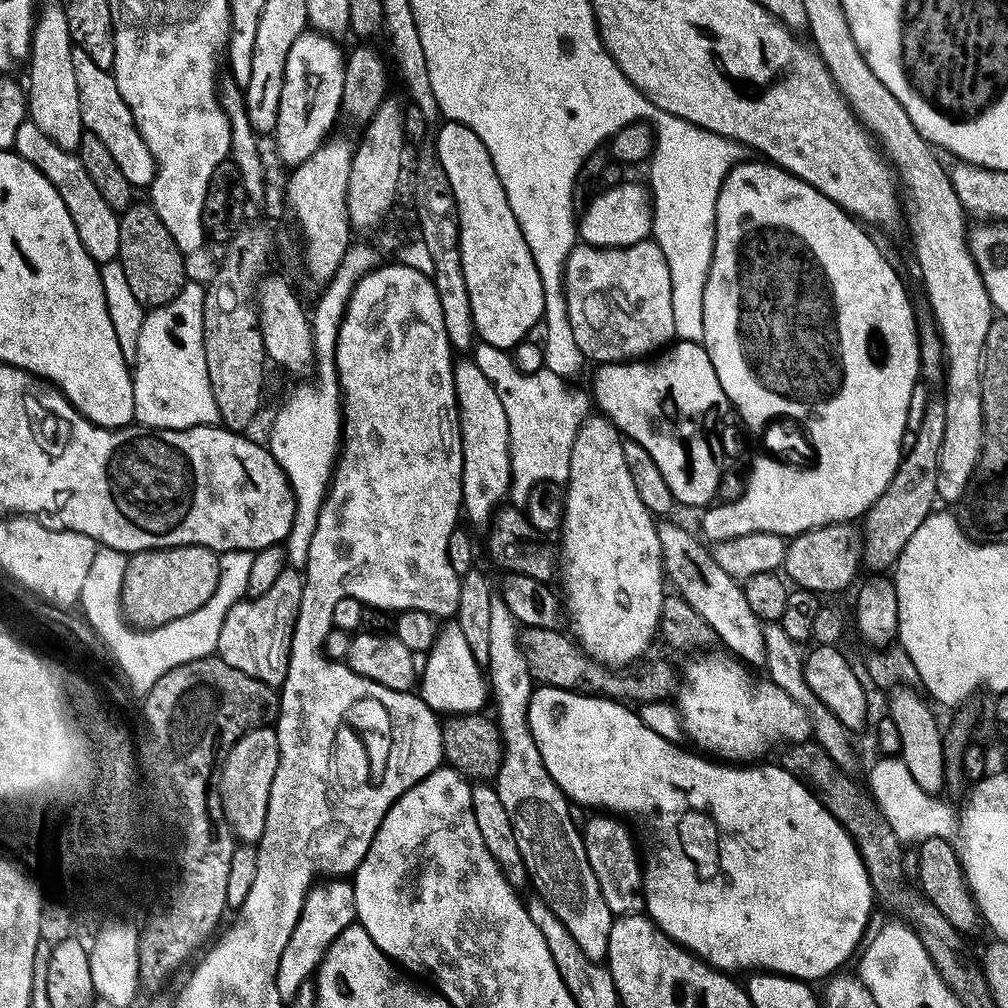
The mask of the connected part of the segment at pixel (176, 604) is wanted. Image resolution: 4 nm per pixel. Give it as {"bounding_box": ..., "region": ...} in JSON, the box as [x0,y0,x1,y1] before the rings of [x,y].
{"bounding_box":[120,546,220,630],"region":[[[178,546],[133,552],[128,556],[126,578],[122,578],[120,607],[124,609],[124,618],[137,630],[186,618],[186,614],[194,614],[214,594],[219,577],[220,557],[209,548]]]}

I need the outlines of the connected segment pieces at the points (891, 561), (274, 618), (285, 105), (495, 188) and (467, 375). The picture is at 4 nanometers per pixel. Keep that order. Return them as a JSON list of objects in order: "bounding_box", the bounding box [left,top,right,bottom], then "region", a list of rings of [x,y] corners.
[{"bounding_box":[862,399,946,574],"region":[[[943,399],[932,400],[920,412],[920,421],[915,421],[915,445],[909,453],[901,455],[900,465],[894,478],[882,490],[871,508],[862,517],[864,538],[863,563],[873,568],[876,574],[883,573],[895,565],[906,542],[914,538],[914,530],[926,522],[926,518],[938,504],[938,450],[942,450],[942,437],[946,434],[946,406]]]},{"bounding_box":[216,566,303,689],"region":[[[288,566],[275,579],[270,590],[261,596],[238,601],[230,614],[226,614],[226,622],[222,622],[222,634],[218,634],[216,652],[220,659],[234,666],[234,670],[242,670],[242,674],[250,674],[250,678],[258,678],[272,688],[279,689],[288,673],[290,646],[303,589],[303,575],[295,567]]]},{"bounding_box":[274,30,345,166],"region":[[[305,30],[294,46],[290,46],[290,54],[286,57],[286,78],[282,86],[282,102],[278,102],[278,122],[274,139],[276,139],[276,152],[280,160],[287,166],[295,166],[306,162],[310,154],[314,154],[329,139],[332,127],[336,124],[336,116],[341,115],[342,82],[344,81],[345,49],[340,49],[335,39],[325,36],[322,32]]]},{"bounding_box":[434,122,544,350],"region":[[[444,122],[440,126],[434,147],[456,200],[462,274],[466,274],[476,335],[483,343],[511,350],[544,319],[542,278],[538,278],[538,266],[530,258],[530,246],[526,246],[510,202],[506,202],[506,190],[502,190],[498,170],[494,170],[490,150],[482,146],[482,138],[461,124]]]},{"bounding_box":[453,359,511,527],"region":[[[457,359],[453,372],[456,405],[459,408],[459,432],[462,434],[462,508],[465,517],[468,516],[474,525],[485,527],[495,515],[503,501],[501,499],[511,491],[509,422],[492,380],[478,370],[475,359]]]}]

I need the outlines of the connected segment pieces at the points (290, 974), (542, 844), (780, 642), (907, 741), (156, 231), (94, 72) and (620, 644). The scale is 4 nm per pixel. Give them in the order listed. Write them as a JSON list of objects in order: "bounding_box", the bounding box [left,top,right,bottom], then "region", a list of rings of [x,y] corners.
[{"bounding_box":[277,878,356,1002],"region":[[[324,878],[309,888],[304,895],[304,905],[294,926],[294,934],[290,934],[290,942],[286,942],[286,950],[282,950],[281,962],[277,970],[278,994],[287,1002],[298,994],[298,990],[313,979],[326,950],[356,920],[356,903],[351,883],[344,878]]]},{"bounding_box":[486,596,614,961],"region":[[[494,596],[490,604],[490,658],[486,665],[492,702],[496,704],[494,716],[502,740],[502,760],[494,787],[514,827],[537,895],[558,914],[562,926],[574,934],[574,942],[578,942],[592,960],[603,961],[608,955],[608,927],[614,917],[603,901],[602,890],[598,890],[598,880],[586,858],[583,835],[572,824],[570,802],[550,778],[530,734],[528,710],[536,684],[519,644],[519,631],[503,597]]]},{"bounding_box":[762,622,852,769],"region":[[[768,622],[763,627],[766,658],[762,668],[763,671],[768,671],[765,672],[767,679],[782,690],[786,690],[786,694],[790,694],[792,704],[795,707],[800,707],[812,719],[812,732],[816,735],[813,736],[815,743],[821,744],[826,750],[826,754],[830,754],[830,758],[834,758],[834,762],[839,764],[841,768],[851,769],[852,744],[848,741],[850,732],[844,728],[842,722],[831,713],[831,710],[815,696],[810,686],[807,685],[804,673],[805,653],[800,652],[801,645],[794,638],[790,638],[790,634],[786,634],[786,630],[782,630],[782,626],[778,622]]]},{"bounding_box":[886,686,945,794],"region":[[[912,686],[891,689],[889,696],[892,697],[888,700],[886,716],[893,720],[895,729],[898,730],[901,739],[898,756],[906,762],[906,770],[910,770],[910,778],[914,778],[914,782],[918,782],[918,786],[922,786],[924,792],[940,794],[945,791],[942,724],[936,721],[935,714],[928,709],[929,701],[916,691],[917,689]]]},{"bounding_box":[118,202,185,310],"region":[[[133,202],[119,213],[120,229],[118,230],[118,259],[122,270],[126,270],[126,283],[134,298],[145,310],[158,306],[166,306],[184,289],[185,253],[178,250],[174,238],[170,238],[170,230],[162,226],[162,218],[153,210],[151,203]]]},{"bounding_box":[73,47,156,189],"region":[[[73,47],[74,74],[78,78],[78,98],[82,102],[82,122],[85,129],[93,132],[110,149],[114,162],[118,162],[126,182],[130,182],[133,189],[147,189],[156,177],[156,162],[134,122],[134,114],[130,114],[130,106],[118,94],[118,82],[109,69],[97,66],[86,50]]]},{"bounding_box":[558,414,666,670],"region":[[[603,414],[589,415],[578,430],[562,495],[564,514],[558,529],[558,581],[562,603],[570,613],[570,624],[572,620],[576,627],[575,639],[590,659],[613,670],[627,669],[627,664],[642,659],[652,639],[657,639],[664,614],[666,577],[656,530],[657,517],[642,506],[642,498],[638,498],[638,490],[634,490],[630,470],[626,467],[624,440]]]}]

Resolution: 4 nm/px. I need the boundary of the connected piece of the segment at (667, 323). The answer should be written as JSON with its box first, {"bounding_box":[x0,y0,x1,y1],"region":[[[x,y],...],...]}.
{"bounding_box":[564,238,676,365],"region":[[[651,238],[625,248],[596,248],[592,244],[577,243],[572,253],[568,255],[568,261],[564,267],[564,297],[566,314],[570,318],[570,330],[574,332],[574,342],[578,342],[578,350],[582,350],[585,361],[596,360],[597,365],[627,362],[647,357],[673,343],[676,331],[674,330],[674,305],[670,298],[670,266],[666,266],[666,254],[662,254],[656,241]]]}

